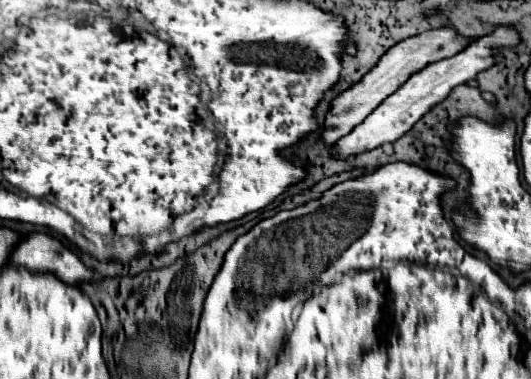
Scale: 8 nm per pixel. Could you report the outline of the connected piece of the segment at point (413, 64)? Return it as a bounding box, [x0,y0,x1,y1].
[321,25,469,145]

